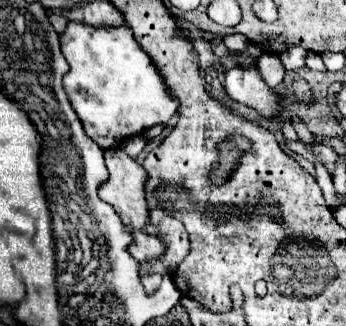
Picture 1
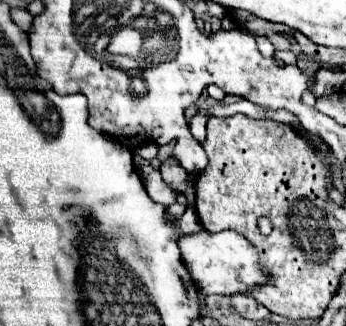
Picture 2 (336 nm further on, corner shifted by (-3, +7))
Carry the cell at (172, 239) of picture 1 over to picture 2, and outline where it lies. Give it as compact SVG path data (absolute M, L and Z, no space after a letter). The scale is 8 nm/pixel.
M166 161L160 167L162 179L176 191L176 193L184 193L188 187L188 171L184 167L180 167L176 161Z

